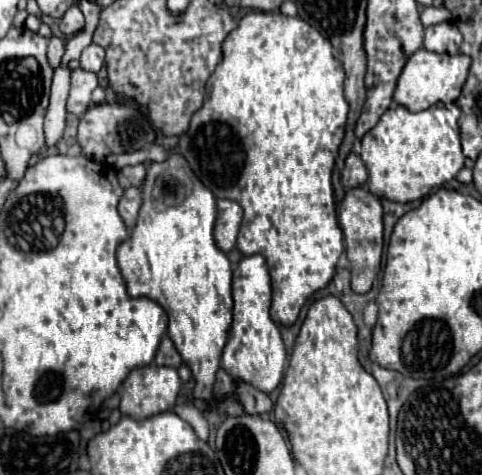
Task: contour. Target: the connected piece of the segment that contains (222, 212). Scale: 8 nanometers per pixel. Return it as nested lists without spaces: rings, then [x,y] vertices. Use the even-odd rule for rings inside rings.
[[[230,199],[216,201],[216,225],[214,225],[214,241],[218,249],[228,253],[236,245],[238,229],[242,223],[242,207]]]

